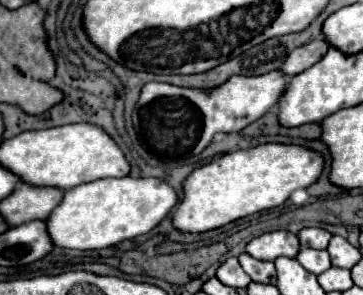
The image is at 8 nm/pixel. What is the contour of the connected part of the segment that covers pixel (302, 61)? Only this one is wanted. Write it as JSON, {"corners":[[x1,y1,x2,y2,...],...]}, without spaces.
{"corners":[[321,38,321,40,313,40,305,46,299,46,295,48,287,60,283,62,283,68,279,68,285,76,295,76,295,74,301,74,303,70,311,68,317,60,321,60,325,56,325,52,329,50,329,44]]}

